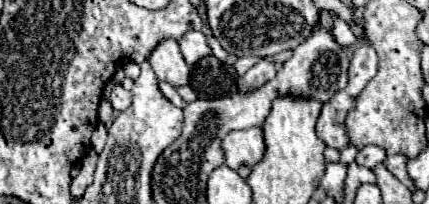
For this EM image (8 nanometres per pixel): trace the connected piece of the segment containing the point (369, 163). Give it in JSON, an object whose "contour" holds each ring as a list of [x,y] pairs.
{"contour":[[[367,145],[363,147],[359,153],[357,153],[357,163],[363,165],[363,167],[369,167],[373,169],[377,163],[385,161],[385,151],[381,147],[375,147],[375,145]]]}

